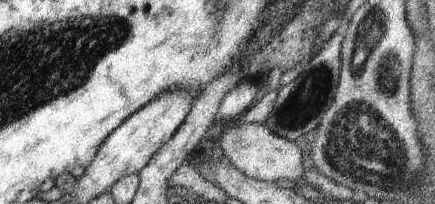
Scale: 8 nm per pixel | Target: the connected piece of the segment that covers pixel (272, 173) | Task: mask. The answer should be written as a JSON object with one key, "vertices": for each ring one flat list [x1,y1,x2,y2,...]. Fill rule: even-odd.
{"vertices":[[247,122,241,126,232,126,228,123,220,139,225,158,249,178,277,183,279,180,297,182,303,176,304,158,300,148,294,141,273,134,265,124]]}

